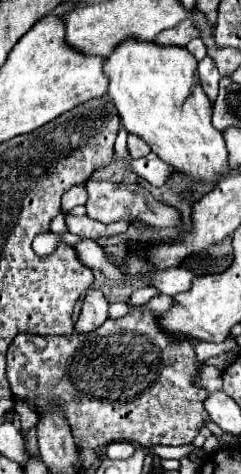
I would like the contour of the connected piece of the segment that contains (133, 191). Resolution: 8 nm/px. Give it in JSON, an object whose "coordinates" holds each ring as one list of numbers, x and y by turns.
{"coordinates":[[89,178,85,182,85,186,87,186,87,192,89,192,89,200,85,204,87,216,97,220,97,222,103,222,103,224,143,222,147,226,159,226,159,228,163,228,163,226,181,226,179,212,175,208,171,208,171,206,165,206,165,204,157,202,139,184,111,184,111,182,105,182,105,180]]}

